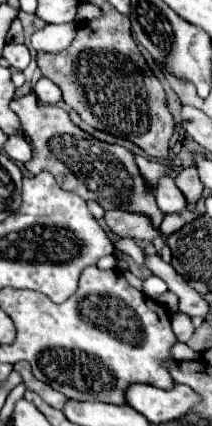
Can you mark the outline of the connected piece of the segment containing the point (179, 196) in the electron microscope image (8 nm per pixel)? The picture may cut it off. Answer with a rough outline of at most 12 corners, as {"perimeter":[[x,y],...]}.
{"perimeter":[[171,179],[159,181],[157,205],[165,215],[189,209]]}

